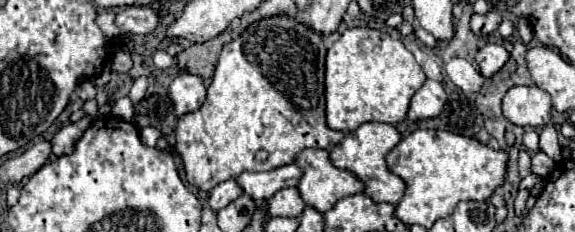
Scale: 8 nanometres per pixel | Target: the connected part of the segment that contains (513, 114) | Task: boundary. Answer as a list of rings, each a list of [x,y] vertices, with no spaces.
[[[515,86],[503,98],[503,116],[523,128],[547,126],[551,122],[551,98],[537,86]]]

